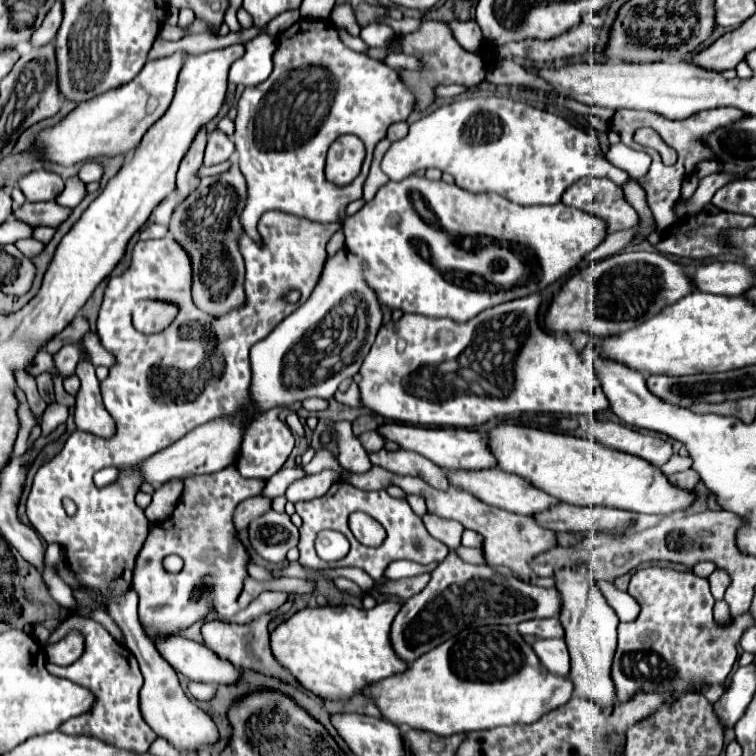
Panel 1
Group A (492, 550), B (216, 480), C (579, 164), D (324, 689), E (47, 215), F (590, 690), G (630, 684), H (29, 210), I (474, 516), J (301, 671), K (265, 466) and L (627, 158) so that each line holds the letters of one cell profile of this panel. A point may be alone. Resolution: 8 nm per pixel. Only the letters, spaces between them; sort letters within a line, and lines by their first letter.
A I
B
C
D J
E H
F
G
K
L

